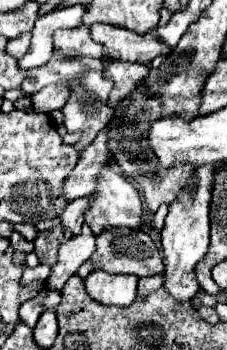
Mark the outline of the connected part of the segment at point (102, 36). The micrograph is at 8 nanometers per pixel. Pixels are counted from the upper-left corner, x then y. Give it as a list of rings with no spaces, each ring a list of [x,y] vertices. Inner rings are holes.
[[[100,22],[92,24],[88,30],[92,40],[100,42],[106,54],[112,56],[114,60],[146,64],[148,60],[170,52],[170,48],[164,48],[164,44],[160,44],[160,40],[156,40],[156,36],[152,34],[142,36],[128,28],[114,24],[100,24]]]

